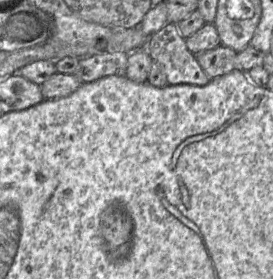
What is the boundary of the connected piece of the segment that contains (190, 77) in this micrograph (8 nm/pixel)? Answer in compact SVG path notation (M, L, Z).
M168 23L149 37L145 49L154 62L158 63L167 77L168 84L191 84L203 86L211 78L204 72L195 55L187 48L185 38L180 34L177 24Z

